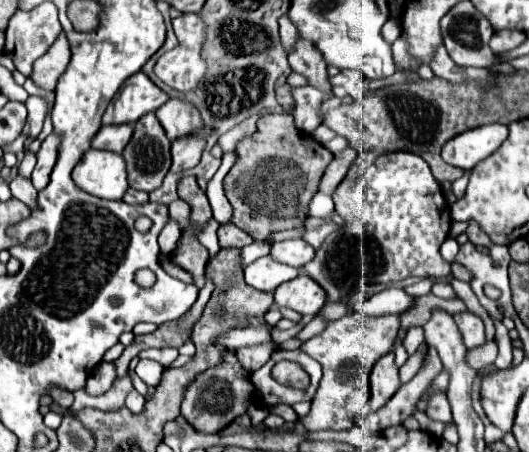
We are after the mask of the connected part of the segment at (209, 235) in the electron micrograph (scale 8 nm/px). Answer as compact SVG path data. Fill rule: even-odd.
M209 220L209 222L205 224L205 228L201 228L201 230L199 230L199 234L197 234L197 240L199 240L207 250L209 250L209 254L211 254L211 256L215 256L215 254L219 252L217 228L219 228L217 220Z

